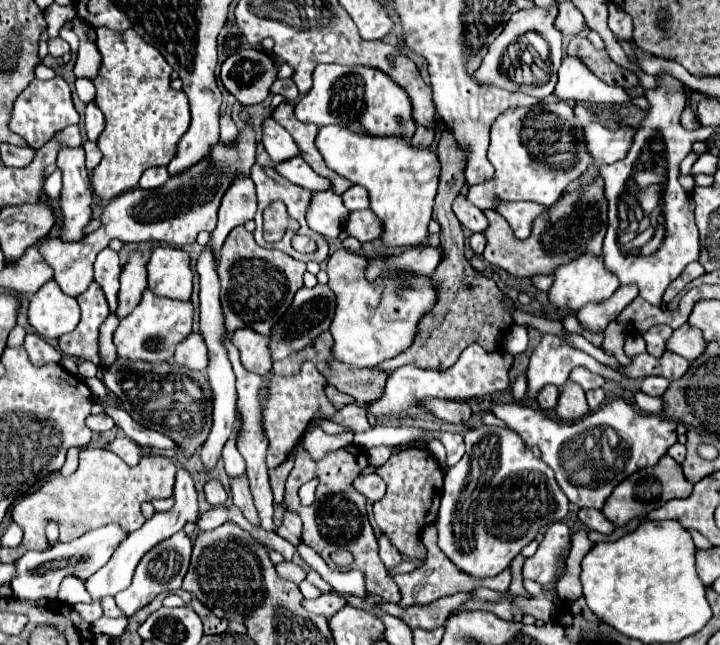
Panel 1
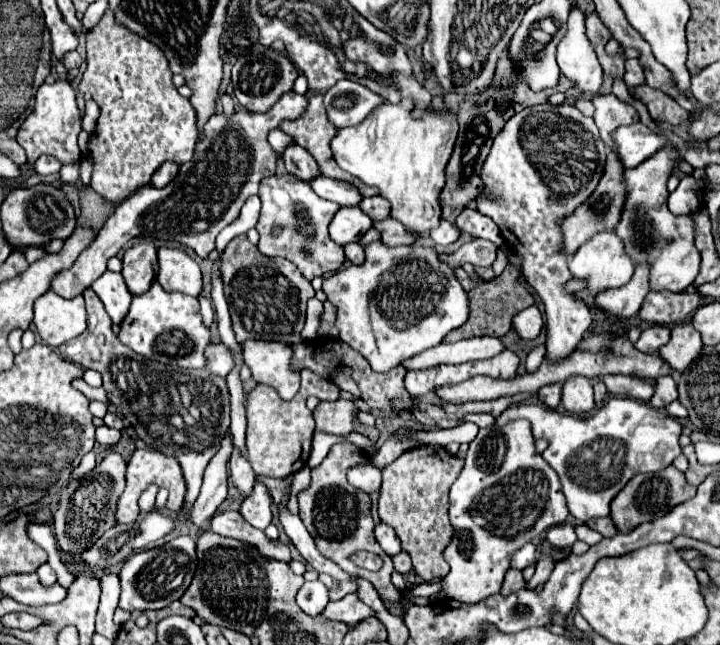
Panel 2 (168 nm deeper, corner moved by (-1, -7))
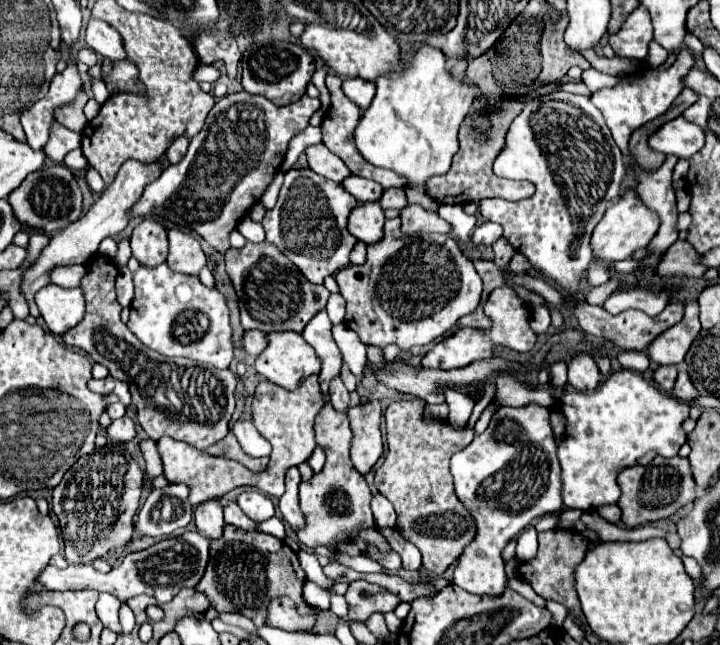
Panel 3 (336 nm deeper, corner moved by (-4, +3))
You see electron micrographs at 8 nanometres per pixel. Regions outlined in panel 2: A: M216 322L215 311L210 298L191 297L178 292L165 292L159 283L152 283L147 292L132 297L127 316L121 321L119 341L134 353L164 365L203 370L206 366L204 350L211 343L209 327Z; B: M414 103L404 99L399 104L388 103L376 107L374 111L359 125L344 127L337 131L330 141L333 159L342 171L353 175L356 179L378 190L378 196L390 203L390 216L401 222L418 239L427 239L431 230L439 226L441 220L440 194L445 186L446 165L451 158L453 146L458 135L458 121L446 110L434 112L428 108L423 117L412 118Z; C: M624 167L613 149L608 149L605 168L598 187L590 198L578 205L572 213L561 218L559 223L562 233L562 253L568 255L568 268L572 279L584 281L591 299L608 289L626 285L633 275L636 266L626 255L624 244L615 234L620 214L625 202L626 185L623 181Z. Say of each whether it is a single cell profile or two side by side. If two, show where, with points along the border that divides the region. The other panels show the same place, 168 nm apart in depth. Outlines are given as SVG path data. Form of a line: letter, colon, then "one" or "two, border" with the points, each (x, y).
A: two, border (198, 297), (201, 319), (208, 328)
B: one
C: two, border (613, 230), (609, 229), (593, 235), (569, 257)

